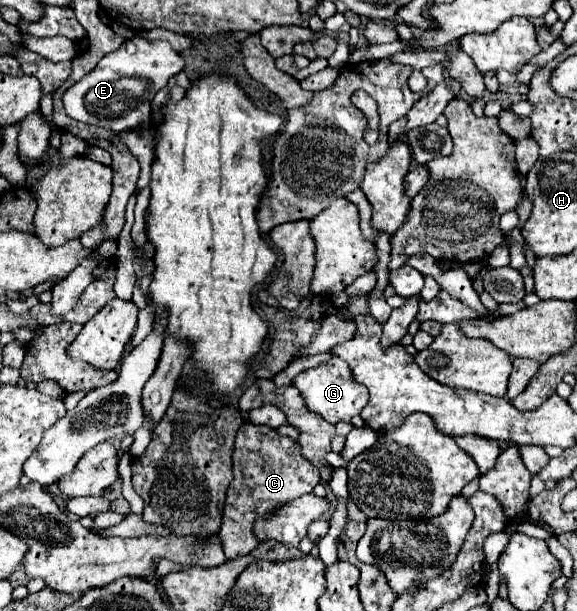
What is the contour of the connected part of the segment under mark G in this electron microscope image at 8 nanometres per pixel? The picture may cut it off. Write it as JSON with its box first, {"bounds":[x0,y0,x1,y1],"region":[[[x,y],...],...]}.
{"bounds":[291,358,369,424],"region":[[[331,358],[331,360],[323,362],[323,364],[319,364],[317,368],[303,370],[301,374],[297,374],[291,380],[291,384],[301,392],[307,410],[319,414],[329,424],[337,424],[339,420],[349,422],[353,416],[359,416],[359,412],[363,410],[363,406],[369,400],[367,388],[357,384],[351,378],[351,370],[349,370],[349,366],[341,358]]]}

